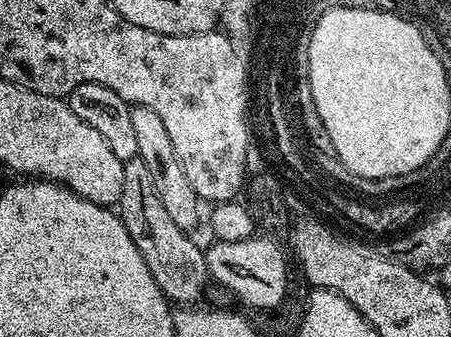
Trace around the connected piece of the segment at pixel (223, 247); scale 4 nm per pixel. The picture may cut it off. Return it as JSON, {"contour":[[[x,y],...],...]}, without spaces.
{"contour":[[[252,238],[249,240],[238,240],[237,242],[225,242],[220,240],[212,243],[212,248],[206,249],[207,271],[210,279],[219,284],[224,284],[231,292],[236,292],[245,303],[248,309],[272,308],[282,302],[288,295],[287,292],[287,264],[283,261],[283,252],[278,248],[276,241],[271,238]]]}

